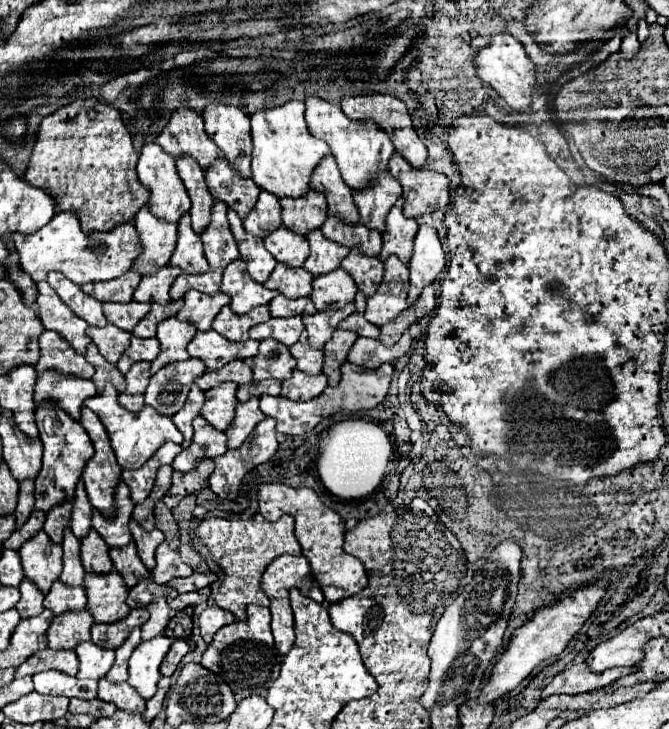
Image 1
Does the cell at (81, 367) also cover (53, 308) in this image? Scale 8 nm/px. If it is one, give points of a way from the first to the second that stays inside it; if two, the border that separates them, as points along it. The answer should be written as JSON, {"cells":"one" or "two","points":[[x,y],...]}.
{"cells":"two","points":[[46,330],[55,330],[60,336],[70,341],[75,351],[85,355]]}

